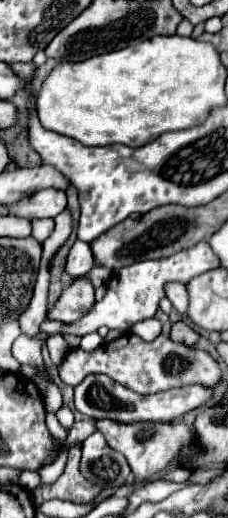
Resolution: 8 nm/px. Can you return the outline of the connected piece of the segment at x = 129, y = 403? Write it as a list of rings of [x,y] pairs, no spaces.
[[[104,374],[86,376],[82,380],[82,384],[78,384],[74,388],[74,404],[76,404],[78,412],[82,412],[90,418],[96,418],[96,420],[110,418],[110,420],[118,420],[124,424],[144,422],[144,420],[172,422],[172,420],[178,420],[184,412],[200,408],[210,396],[212,396],[212,390],[204,388],[204,386],[184,386],[184,388],[174,388],[174,390],[142,396],[142,394],[134,394],[132,390],[116,384],[114,380],[110,380]]]

